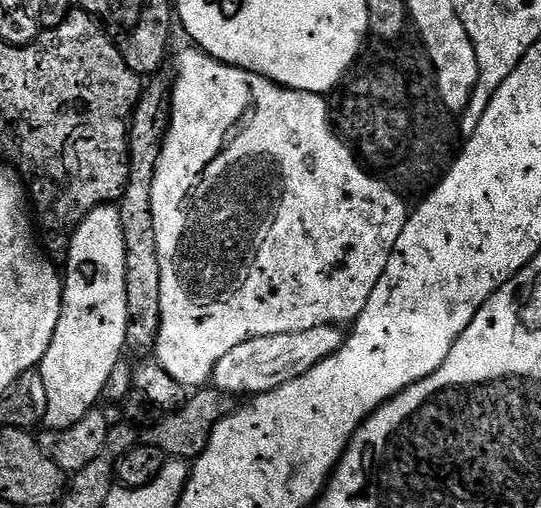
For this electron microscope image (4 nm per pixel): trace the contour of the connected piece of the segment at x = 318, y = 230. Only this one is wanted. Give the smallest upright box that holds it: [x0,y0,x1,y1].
[152,47,408,387]

